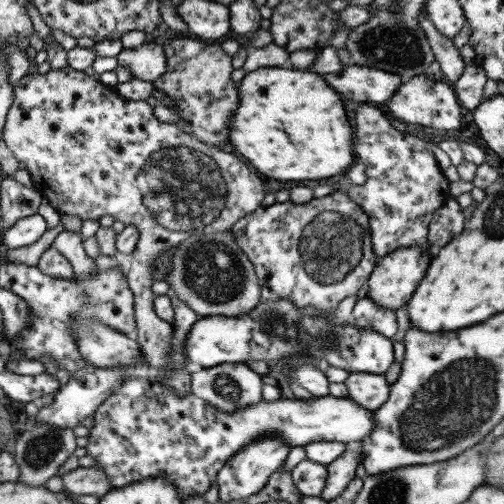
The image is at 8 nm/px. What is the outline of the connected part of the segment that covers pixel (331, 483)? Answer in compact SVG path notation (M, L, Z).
M345 450L333 463L327 464L328 478L320 498L330 502L347 487L347 484L355 477L358 465L361 463L362 451Z

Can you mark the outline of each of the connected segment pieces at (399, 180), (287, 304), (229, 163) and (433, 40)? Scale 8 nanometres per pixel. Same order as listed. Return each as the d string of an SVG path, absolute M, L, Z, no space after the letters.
M360 106L358 112L356 112L356 144L354 144L354 152L358 154L358 158L366 164L366 182L362 185L350 187L348 196L356 203L359 207L363 208L363 211L369 216L369 225L371 230L372 237L372 249L374 249L374 256L378 259L382 259L384 256L393 252L393 250L400 248L424 248L424 252L431 252L431 246L427 240L427 234L429 233L429 224L433 219L434 211L437 208L440 208L450 197L450 182L446 179L446 176L443 173L443 170L440 168L438 161L436 161L436 156L434 155L435 147L431 149L431 143L426 142L414 135L409 135L409 133L401 133L397 129L394 129L390 125L390 121L385 116L385 113L380 110L377 106Z
M288 299L260 301L246 316L230 318L208 316L200 318L185 340L186 369L192 374L203 368L224 363L247 364L248 360L271 362L278 358L300 356L326 360L329 366L343 368L349 373L385 374L395 361L393 341L372 330L362 330L354 324L338 324L334 315L320 316L311 309L298 308Z
M64 67L58 70L50 69L45 74L40 74L34 69L28 72L27 75L20 78L17 86L14 87L13 103L10 105L8 114L6 115L2 139L7 144L7 147L14 153L14 156L26 166L33 180L33 188L38 190L43 197L46 197L52 206L60 214L71 214L79 216L84 220L99 220L101 216L110 215L115 220L122 221L125 225L136 225L140 231L136 249L134 249L133 261L130 266L130 272L127 275L127 282L130 290L134 295L134 319L137 325L137 342L141 346L143 354L148 357L150 368L148 369L150 380L164 380L163 372L166 369L173 367L171 362L171 338L173 337L172 326L164 320L161 320L154 311L153 300L156 294L152 290L152 282L154 282L153 271L156 264L156 259L164 252L168 252L170 248L178 246L182 241L189 236L189 232L194 229L204 229L208 232L230 231L231 226L240 220L243 216L254 212L266 196L264 182L262 176L258 176L248 164L244 164L240 158L226 154L222 149L210 146L205 142L196 140L193 136L186 134L176 123L162 123L154 116L153 109L144 100L126 100L122 98L115 86L107 86L90 76L84 71L80 72L70 67Z
M421 16L419 23L425 30L428 43L431 46L436 62L440 63L443 75L446 76L446 80L455 83L467 67L464 65L459 49L454 46L452 39L438 32L438 29L427 17Z

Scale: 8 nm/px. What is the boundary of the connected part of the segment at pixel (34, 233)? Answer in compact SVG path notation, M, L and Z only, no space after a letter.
M36 213L18 219L6 231L2 243L7 246L7 249L28 247L34 244L47 229L45 218Z

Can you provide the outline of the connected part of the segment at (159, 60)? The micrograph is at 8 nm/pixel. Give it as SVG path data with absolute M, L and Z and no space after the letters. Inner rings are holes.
M144 43L134 50L123 49L117 54L119 66L131 72L131 78L154 82L166 72L166 55L160 44Z

